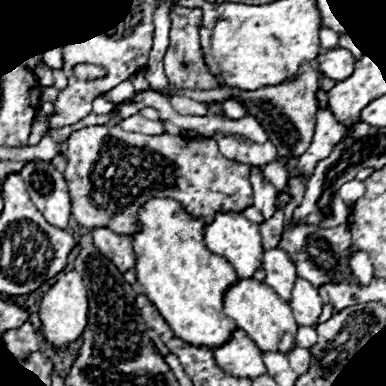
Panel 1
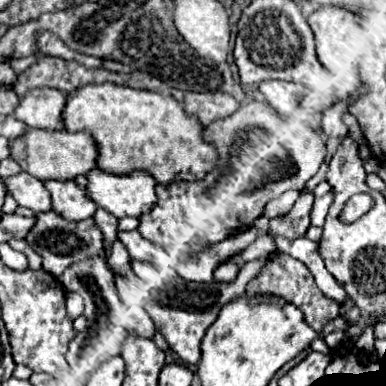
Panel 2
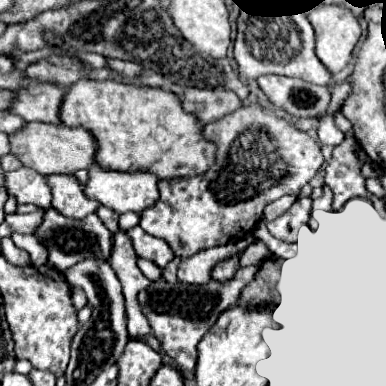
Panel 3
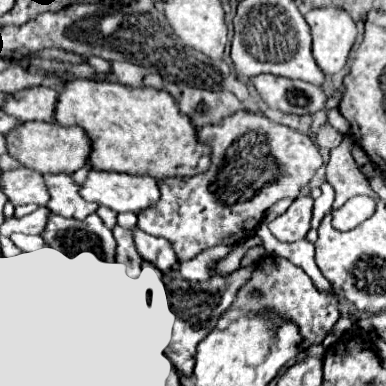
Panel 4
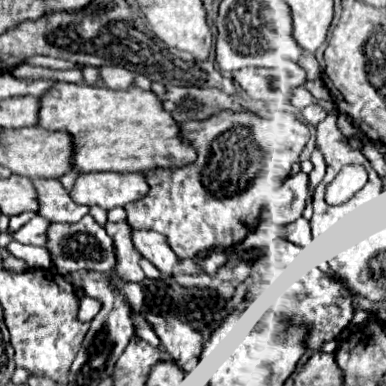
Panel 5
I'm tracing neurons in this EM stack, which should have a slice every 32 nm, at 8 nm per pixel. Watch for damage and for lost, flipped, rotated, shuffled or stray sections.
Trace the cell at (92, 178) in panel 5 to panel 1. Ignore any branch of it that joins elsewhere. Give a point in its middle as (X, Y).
(232, 234)

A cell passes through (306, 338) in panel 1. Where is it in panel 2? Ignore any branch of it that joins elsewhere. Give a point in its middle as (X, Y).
(8, 168)

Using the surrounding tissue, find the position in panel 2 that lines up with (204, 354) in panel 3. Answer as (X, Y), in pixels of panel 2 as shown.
(207, 349)

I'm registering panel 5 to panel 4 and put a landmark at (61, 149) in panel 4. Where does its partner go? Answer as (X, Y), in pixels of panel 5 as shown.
(52, 154)

